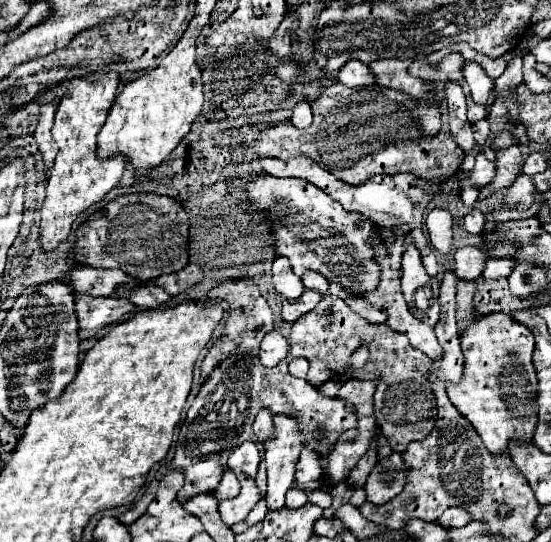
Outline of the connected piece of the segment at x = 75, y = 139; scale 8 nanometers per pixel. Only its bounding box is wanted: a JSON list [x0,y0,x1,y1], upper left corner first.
[40,71,124,251]

